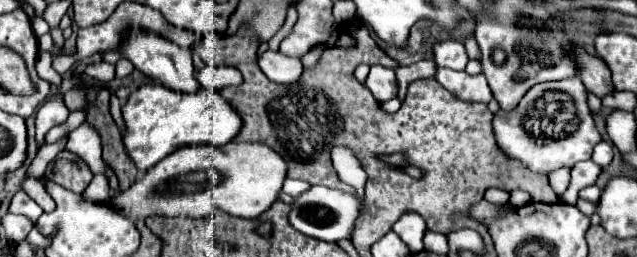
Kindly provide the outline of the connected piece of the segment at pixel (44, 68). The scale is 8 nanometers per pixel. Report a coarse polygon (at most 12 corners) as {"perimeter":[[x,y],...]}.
{"perimeter":[[40,51],[38,75],[61,87],[61,76],[52,67],[52,56]]}

